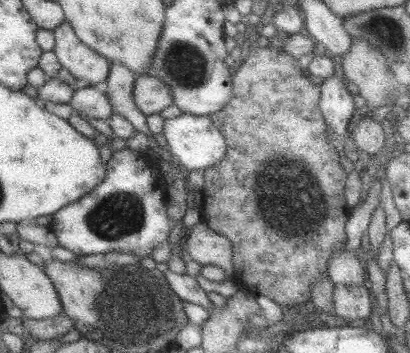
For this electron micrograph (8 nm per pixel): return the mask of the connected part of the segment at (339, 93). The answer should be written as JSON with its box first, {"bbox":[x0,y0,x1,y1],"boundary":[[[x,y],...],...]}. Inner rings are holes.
{"bbox":[320,74,355,140],"boundary":[[[333,74],[331,77],[325,78],[322,85],[320,85],[320,106],[323,117],[327,122],[327,125],[334,131],[336,138],[342,140],[347,134],[347,125],[355,111],[355,102],[353,102],[353,96],[347,86],[337,74]]]}

